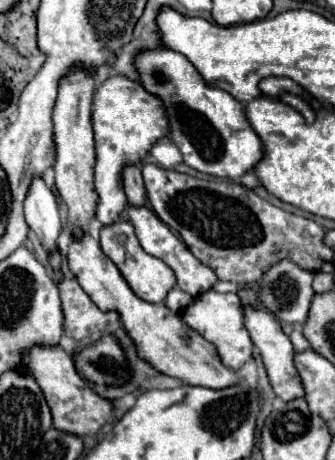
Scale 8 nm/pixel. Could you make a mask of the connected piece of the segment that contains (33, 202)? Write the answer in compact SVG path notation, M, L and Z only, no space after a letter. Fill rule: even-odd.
M34 179L24 201L26 223L36 233L42 249L52 255L58 251L58 237L62 231L62 221L58 213L58 203L54 193L46 187L44 179Z

